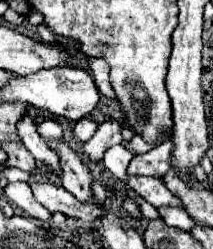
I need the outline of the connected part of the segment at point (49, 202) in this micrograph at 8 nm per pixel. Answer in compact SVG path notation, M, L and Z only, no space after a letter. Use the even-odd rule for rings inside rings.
M48 180L30 182L30 188L34 192L34 198L50 212L62 212L66 218L78 218L86 226L100 216L100 212L96 212L96 206L82 206L78 200L74 200L74 196L70 196L70 192Z

